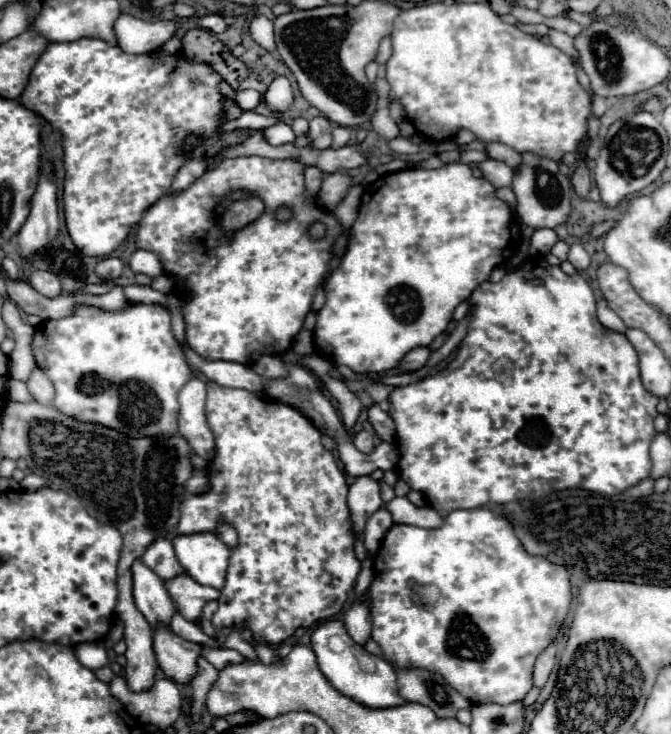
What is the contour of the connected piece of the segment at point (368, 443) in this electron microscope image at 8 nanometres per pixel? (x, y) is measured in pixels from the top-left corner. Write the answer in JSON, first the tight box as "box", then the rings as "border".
{"box":[354,432,374,454],"border":[[[358,432],[354,436],[354,446],[362,452],[362,454],[370,454],[374,450],[374,436],[368,432]]]}

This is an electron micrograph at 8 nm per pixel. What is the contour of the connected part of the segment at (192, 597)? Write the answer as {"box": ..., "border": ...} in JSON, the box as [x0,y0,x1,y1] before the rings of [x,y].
{"box":[164,574,220,624],"border":[[[180,574],[176,578],[164,580],[164,586],[166,586],[170,598],[174,600],[178,612],[194,624],[198,624],[204,604],[220,598],[220,590],[210,588],[210,586],[202,586],[202,584],[194,582],[188,574]]]}

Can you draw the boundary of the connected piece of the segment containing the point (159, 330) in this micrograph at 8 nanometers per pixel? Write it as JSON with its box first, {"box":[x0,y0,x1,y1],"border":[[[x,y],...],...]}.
{"box":[32,304,192,438],"border":[[[130,304],[126,310],[122,312],[104,312],[98,310],[94,306],[82,306],[78,308],[72,316],[60,318],[60,320],[46,320],[36,328],[34,334],[34,342],[32,342],[32,350],[36,356],[36,364],[38,368],[42,368],[46,372],[46,376],[52,380],[56,396],[54,396],[54,408],[58,412],[62,412],[64,416],[70,416],[74,420],[80,422],[92,422],[92,424],[102,424],[106,428],[114,428],[130,438],[160,438],[160,436],[172,436],[178,432],[178,392],[182,390],[182,386],[192,378],[192,370],[186,362],[186,354],[184,354],[184,346],[174,338],[172,334],[172,324],[170,324],[170,312],[168,308],[156,306],[156,304]]]}

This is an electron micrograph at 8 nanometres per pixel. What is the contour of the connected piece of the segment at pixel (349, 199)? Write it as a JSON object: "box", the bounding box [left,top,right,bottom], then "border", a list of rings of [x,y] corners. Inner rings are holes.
{"box":[334,186,362,230],"border":[[[352,186],[348,196],[334,210],[334,216],[342,222],[344,230],[350,230],[354,224],[354,218],[358,214],[358,206],[360,206],[360,196],[362,196],[362,186]]]}

